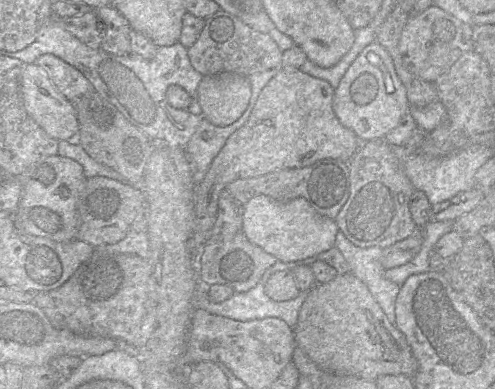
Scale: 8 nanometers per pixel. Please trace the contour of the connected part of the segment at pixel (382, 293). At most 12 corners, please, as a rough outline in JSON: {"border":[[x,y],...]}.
{"border":[[340,231],[334,247],[395,325],[401,286],[385,277],[384,249],[355,246]]}

